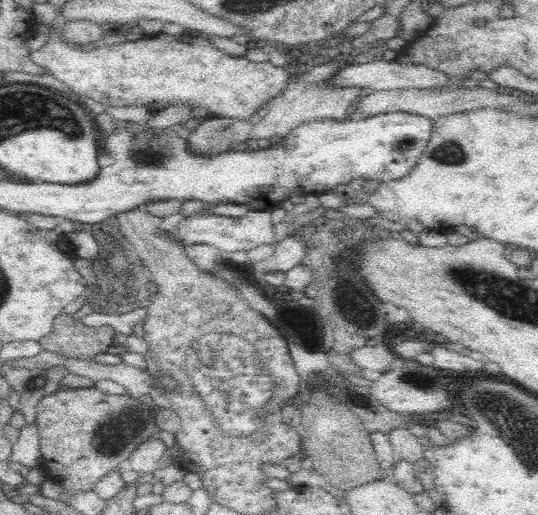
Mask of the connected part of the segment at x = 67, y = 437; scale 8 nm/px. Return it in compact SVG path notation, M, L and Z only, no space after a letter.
M97 387L58 388L52 394L43 396L34 408L32 417L38 429L39 462L46 479L59 484L65 494L80 494L94 491L96 484L114 472L123 460L129 460L138 445L159 434L154 405L142 398L130 395L107 394Z

